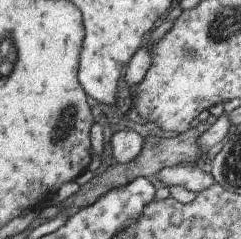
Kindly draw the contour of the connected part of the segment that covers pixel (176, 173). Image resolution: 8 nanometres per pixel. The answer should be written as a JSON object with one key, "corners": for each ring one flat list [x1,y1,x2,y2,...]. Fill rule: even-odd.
{"corners":[[178,165,166,167,158,171,157,177,165,186,181,185,189,191,201,193,215,185,215,179,209,172,201,170,200,166]]}

